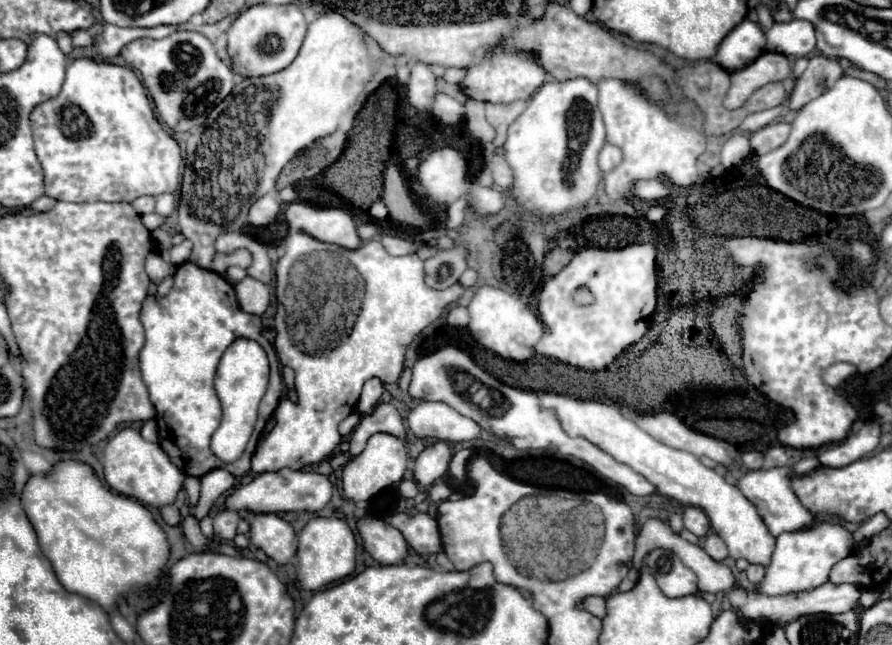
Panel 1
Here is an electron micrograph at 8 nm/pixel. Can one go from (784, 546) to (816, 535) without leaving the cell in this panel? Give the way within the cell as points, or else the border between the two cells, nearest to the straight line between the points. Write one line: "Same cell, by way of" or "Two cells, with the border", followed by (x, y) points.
Same cell, by way of (799, 537)

